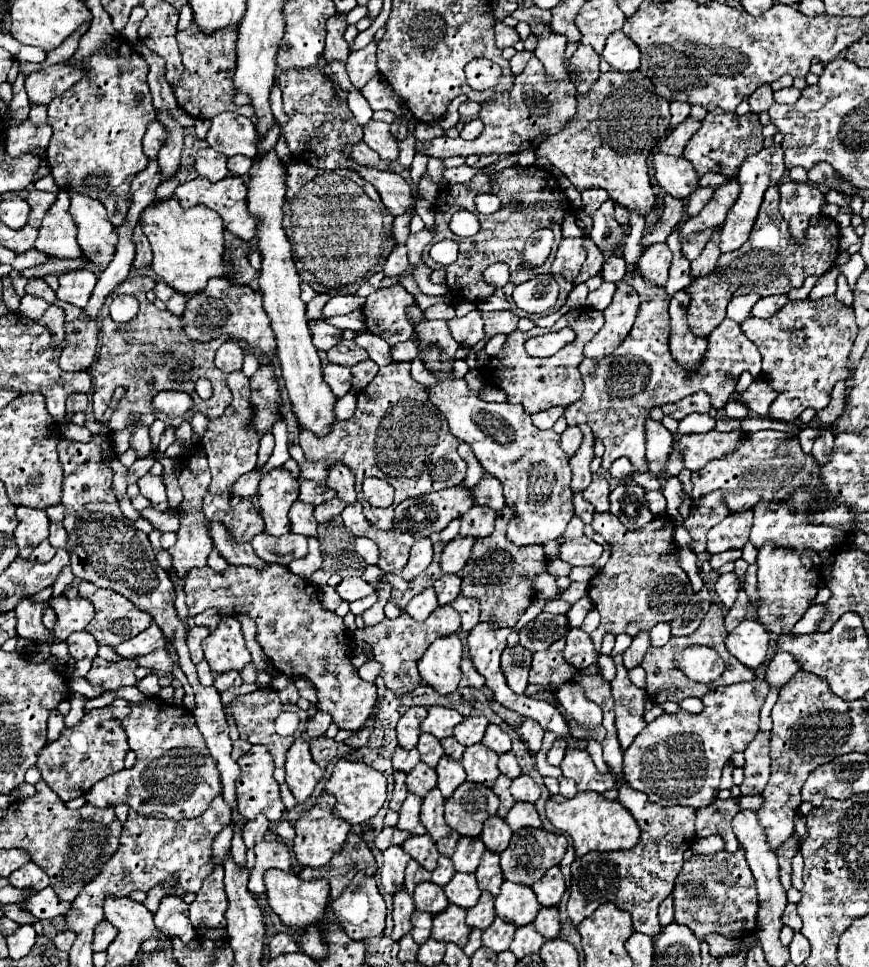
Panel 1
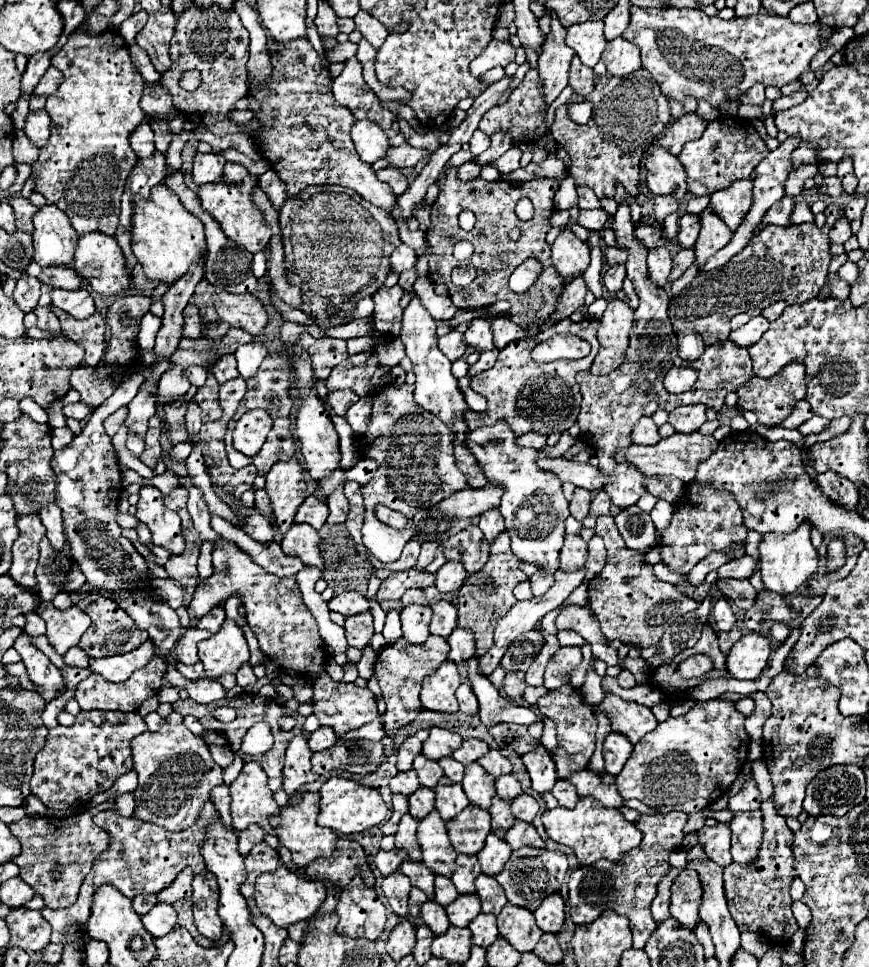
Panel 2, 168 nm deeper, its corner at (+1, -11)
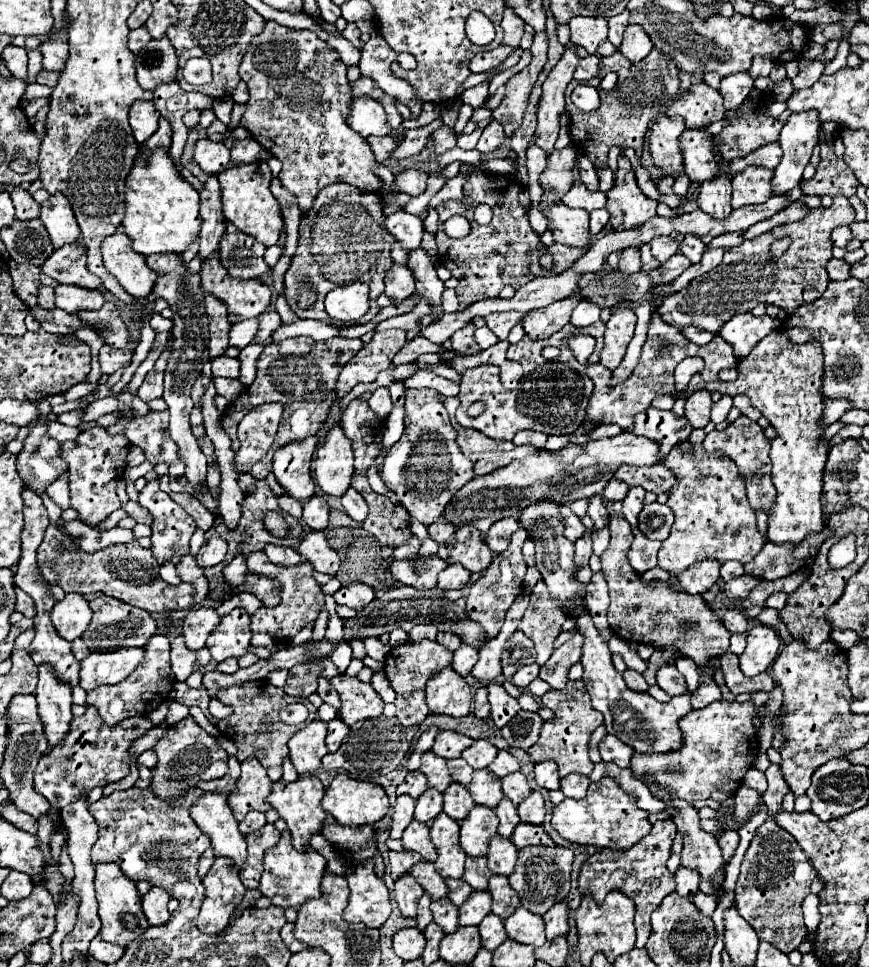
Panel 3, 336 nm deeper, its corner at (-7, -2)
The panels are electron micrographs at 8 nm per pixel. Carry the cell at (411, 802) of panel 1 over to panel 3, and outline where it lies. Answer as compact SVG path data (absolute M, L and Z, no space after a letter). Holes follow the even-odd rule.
M412 819L410 825L406 827L402 835L402 845L408 851L420 853L422 859L426 861L436 861L436 849L432 847L432 841L430 841L430 829L426 823L418 819Z

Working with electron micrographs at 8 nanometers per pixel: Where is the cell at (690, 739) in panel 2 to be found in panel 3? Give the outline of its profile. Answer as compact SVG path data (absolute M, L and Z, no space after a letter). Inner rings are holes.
M714 701L704 709L692 709L680 719L682 747L668 753L634 753L630 769L634 779L650 779L654 785L670 789L688 803L700 799L726 801L740 787L746 771L756 759L756 729L752 725L754 703Z

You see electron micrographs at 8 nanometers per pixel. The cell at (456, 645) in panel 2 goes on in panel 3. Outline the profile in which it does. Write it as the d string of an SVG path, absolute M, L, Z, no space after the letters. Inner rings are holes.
M462 641L462 645L458 647L458 651L454 653L454 661L452 661L452 667L460 673L460 675L468 675L472 671L472 667L476 665L478 661L478 649L468 645L466 641Z

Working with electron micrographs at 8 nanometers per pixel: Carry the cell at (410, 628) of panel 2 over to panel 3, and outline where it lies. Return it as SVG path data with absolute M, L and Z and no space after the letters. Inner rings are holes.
M418 623L412 627L412 631L408 633L410 635L410 641L422 641L422 639L436 639L436 625L434 623Z

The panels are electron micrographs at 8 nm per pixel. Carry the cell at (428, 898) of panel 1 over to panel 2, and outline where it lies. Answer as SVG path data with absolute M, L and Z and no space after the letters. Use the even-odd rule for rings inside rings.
M428 900L428 902L422 904L420 916L422 916L422 922L424 922L430 930L434 930L434 934L444 934L444 932L448 930L448 926L450 926L444 906L436 904L434 900Z

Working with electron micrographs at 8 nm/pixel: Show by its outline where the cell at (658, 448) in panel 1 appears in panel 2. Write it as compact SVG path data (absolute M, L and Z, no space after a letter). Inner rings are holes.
M640 418L636 426L632 428L632 442L634 444L656 444L660 442L658 426L652 422L652 418Z

